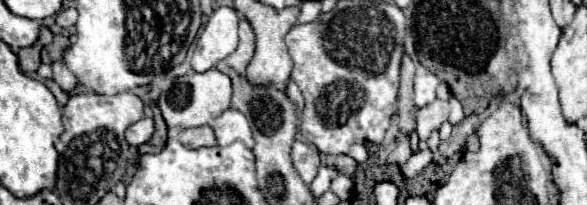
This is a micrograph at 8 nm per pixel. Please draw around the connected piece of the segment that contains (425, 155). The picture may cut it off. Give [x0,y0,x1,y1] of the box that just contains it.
[401,150,431,178]

